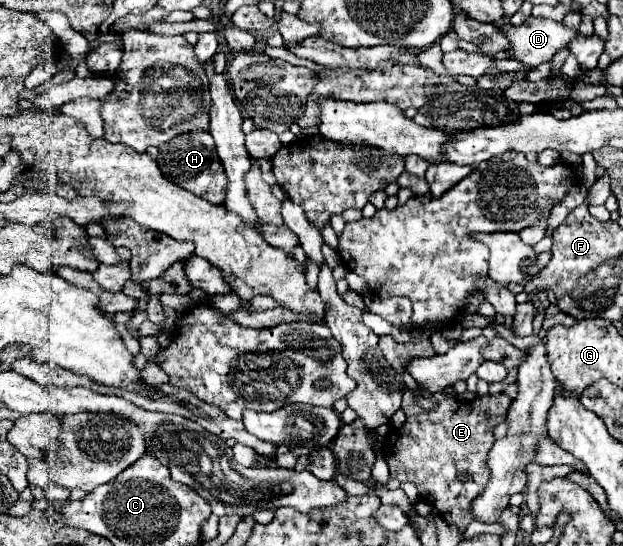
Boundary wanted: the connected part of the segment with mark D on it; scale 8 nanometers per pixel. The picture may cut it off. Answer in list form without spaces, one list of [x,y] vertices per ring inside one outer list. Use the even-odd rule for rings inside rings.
[[[534,16],[520,26],[506,24],[500,27],[500,31],[511,42],[510,54],[528,68],[552,60],[556,52],[568,48],[568,44],[578,36],[576,30],[562,22]]]

